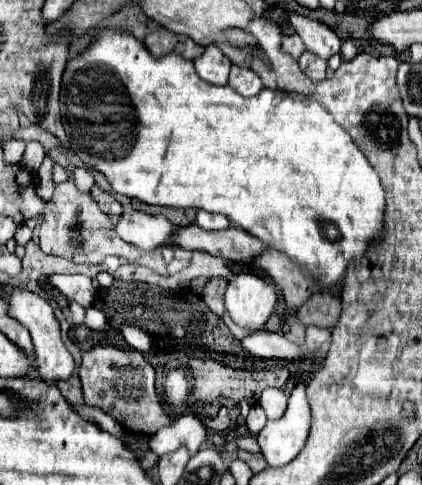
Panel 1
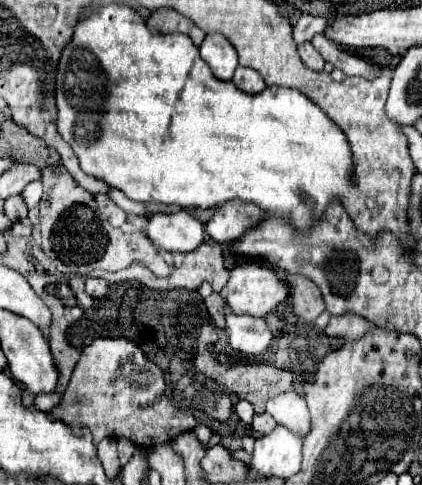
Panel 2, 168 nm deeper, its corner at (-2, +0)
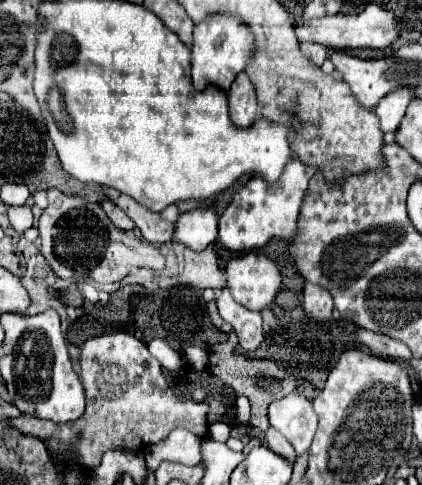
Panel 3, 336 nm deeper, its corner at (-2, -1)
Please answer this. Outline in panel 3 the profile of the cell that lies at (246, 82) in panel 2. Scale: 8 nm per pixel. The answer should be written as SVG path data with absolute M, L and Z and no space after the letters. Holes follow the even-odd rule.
M244 71L240 77L234 79L228 91L228 103L230 103L230 117L238 127L248 127L258 117L256 89L252 87L252 81Z

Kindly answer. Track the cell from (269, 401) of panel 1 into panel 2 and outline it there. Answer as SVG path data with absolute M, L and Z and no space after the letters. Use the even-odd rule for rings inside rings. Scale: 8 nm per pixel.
M284 392L266 402L266 412L290 432L302 438L310 432L310 412L306 400L296 392Z

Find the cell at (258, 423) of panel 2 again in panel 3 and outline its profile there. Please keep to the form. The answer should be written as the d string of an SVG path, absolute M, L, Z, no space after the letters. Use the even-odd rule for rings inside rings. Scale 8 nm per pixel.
M268 427L268 431L266 431L266 443L268 443L268 447L274 451L274 453L278 453L278 455L282 455L282 457L286 457L286 459L296 459L296 453L294 453L294 449L290 447L290 443L284 439L284 435L280 435L274 427Z

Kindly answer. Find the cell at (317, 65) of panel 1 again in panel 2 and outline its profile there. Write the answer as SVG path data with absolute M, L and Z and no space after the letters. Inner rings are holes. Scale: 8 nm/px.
M312 42L300 44L300 46L298 46L298 54L300 54L302 62L304 62L308 68L312 68L312 70L316 70L316 72L322 72L322 68L324 68L324 58L318 54L318 50L312 46Z

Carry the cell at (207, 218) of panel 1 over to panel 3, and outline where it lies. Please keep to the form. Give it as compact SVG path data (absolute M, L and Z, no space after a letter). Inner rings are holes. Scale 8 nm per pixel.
M298 159L286 165L280 181L274 187L268 187L264 179L250 179L226 207L218 223L218 241L230 251L250 251L264 247L272 237L290 239L296 233L296 219L302 203L302 195L308 187L310 177L314 175L312 167L304 167Z

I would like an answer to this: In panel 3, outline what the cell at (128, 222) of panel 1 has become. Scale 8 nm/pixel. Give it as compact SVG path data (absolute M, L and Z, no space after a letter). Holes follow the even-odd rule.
M194 209L178 215L174 223L174 239L188 249L200 253L218 237L218 217L212 209Z

